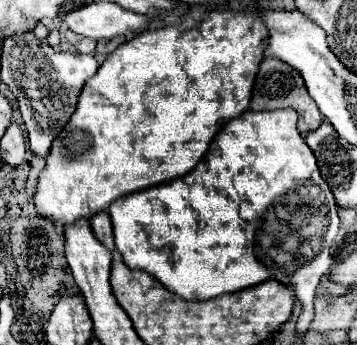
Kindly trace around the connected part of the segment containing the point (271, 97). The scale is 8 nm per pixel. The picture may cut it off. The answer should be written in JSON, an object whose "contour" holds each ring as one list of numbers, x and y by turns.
{"contour":[[265,58,261,62,257,80,255,80,255,90,253,90,253,98,251,98,251,110,277,110,277,108,293,108,299,114,299,132,301,136,305,136,311,130,317,130,323,122,323,114,319,112,317,104,313,102,313,98,309,96,303,78,299,76,299,72,295,68,291,68,289,64,283,64,277,58]]}

